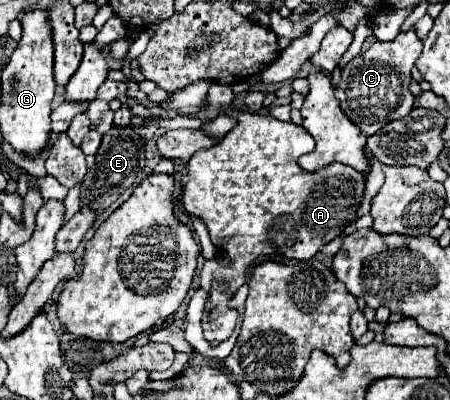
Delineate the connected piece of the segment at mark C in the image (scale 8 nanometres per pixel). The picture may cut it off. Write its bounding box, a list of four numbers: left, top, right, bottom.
[335,27,423,135]

